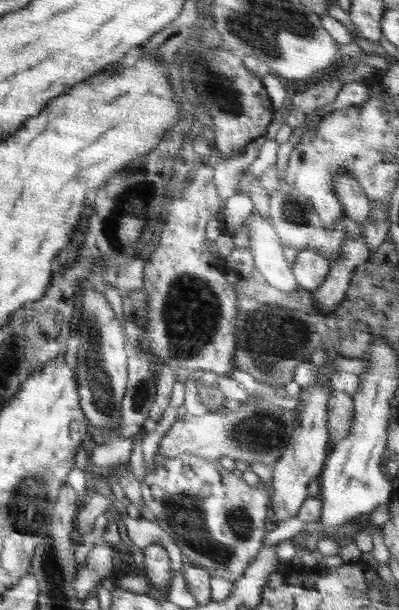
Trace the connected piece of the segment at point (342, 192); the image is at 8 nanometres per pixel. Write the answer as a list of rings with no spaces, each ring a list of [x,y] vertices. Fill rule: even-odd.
[[[339,172],[333,178],[333,193],[339,197],[346,211],[346,217],[355,223],[364,224],[369,219],[371,204],[365,196],[363,188],[357,184],[355,178],[351,178],[347,172]]]

